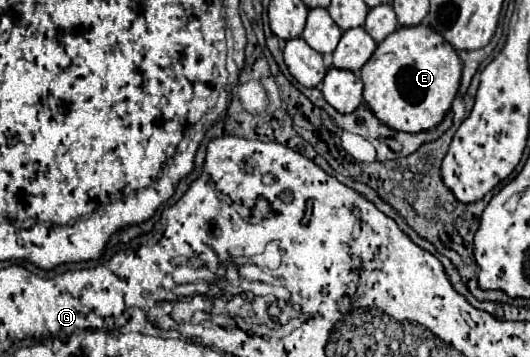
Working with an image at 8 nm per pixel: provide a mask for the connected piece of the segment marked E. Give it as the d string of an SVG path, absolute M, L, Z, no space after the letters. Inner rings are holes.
M428 25L398 27L362 67L364 101L372 113L396 131L418 133L436 127L448 113L460 85L462 61L454 47Z

